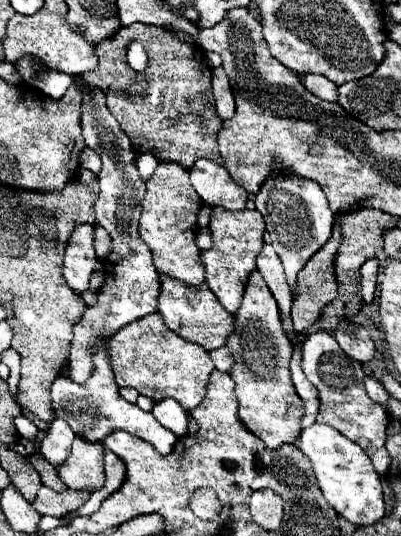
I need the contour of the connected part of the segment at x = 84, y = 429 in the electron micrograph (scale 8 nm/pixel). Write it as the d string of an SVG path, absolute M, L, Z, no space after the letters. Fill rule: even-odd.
M101 338L91 346L91 358L93 358L93 376L85 384L75 384L69 378L57 378L53 382L53 410L57 418L65 418L67 424L73 428L75 434L83 436L89 442L101 442L105 436L109 436L113 430L127 430L141 440L149 442L159 454L169 454L175 446L177 436L171 436L167 428L163 428L151 412L141 410L137 404L131 404L119 396L119 386L113 382L111 372L111 356L107 356L107 344L109 340Z

